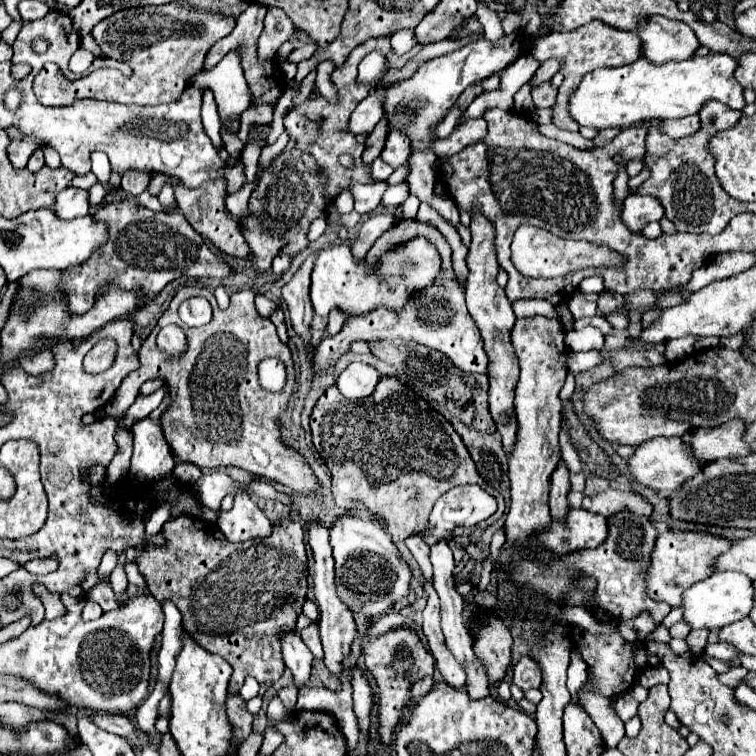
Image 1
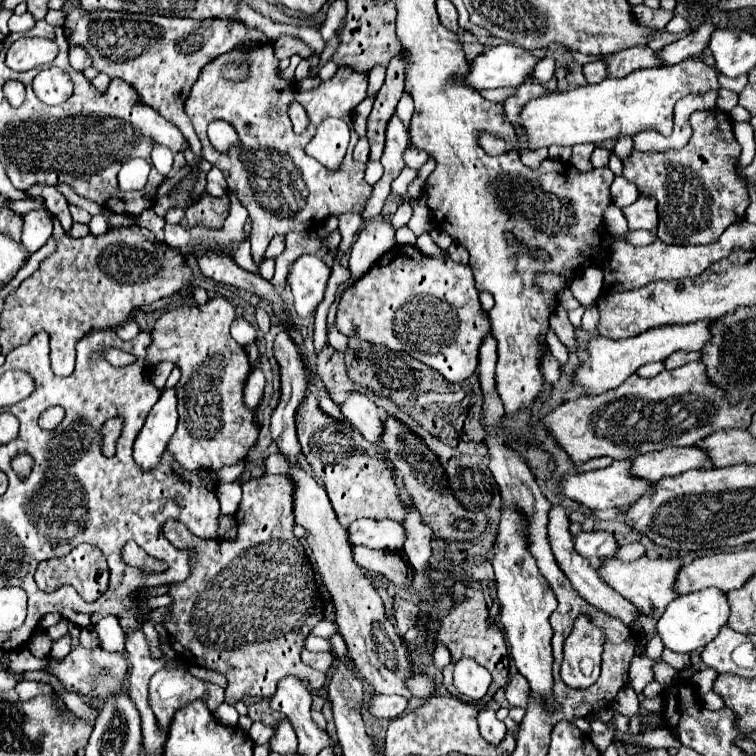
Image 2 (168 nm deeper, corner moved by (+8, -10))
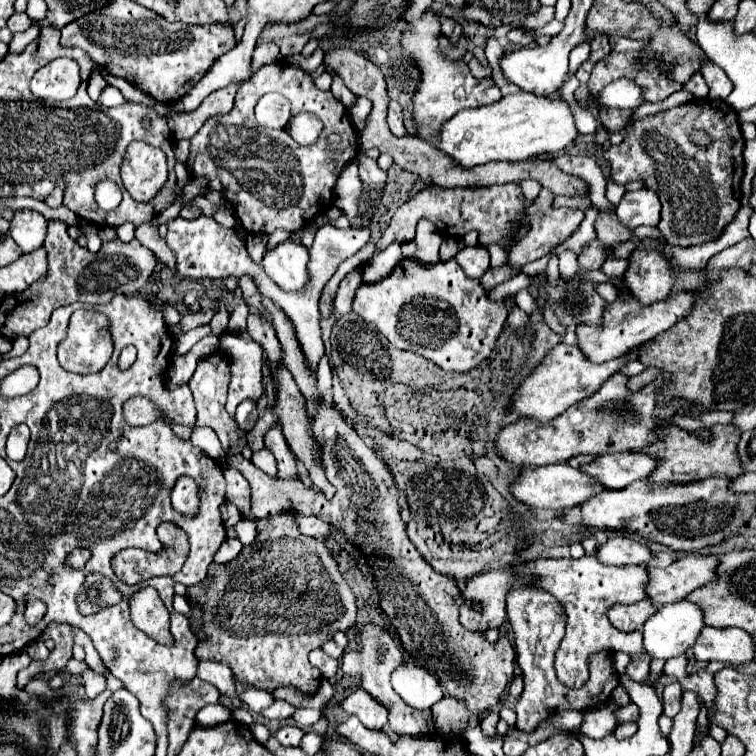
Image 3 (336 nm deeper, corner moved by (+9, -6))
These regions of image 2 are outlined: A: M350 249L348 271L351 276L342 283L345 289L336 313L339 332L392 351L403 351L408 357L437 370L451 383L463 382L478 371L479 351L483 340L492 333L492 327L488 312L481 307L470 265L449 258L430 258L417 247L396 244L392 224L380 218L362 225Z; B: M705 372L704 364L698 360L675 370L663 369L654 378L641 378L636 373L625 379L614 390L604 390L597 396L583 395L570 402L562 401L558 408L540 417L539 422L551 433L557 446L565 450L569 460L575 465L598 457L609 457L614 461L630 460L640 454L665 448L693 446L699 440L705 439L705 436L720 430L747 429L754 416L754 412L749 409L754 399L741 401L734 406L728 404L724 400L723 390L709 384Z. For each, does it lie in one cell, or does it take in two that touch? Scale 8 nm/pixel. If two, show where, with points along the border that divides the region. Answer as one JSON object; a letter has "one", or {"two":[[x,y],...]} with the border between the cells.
{"A":{"two":[[396,245],[393,245],[351,285],[345,288]]},"B":"one"}

